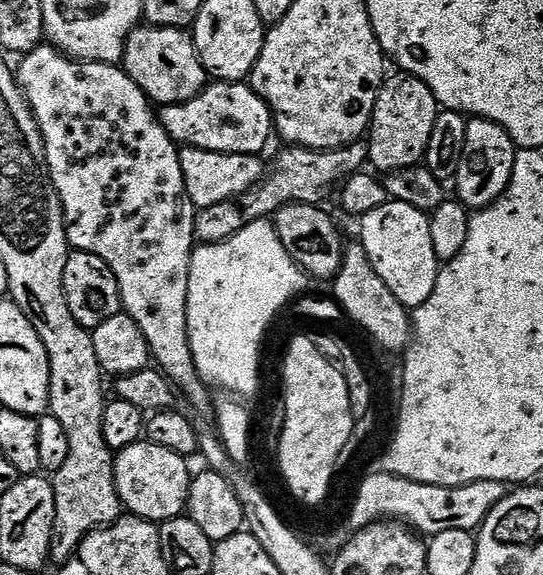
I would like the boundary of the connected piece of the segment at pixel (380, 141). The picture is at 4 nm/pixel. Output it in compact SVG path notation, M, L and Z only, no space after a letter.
M388 75L384 79L371 115L371 127L365 136L367 156L376 168L374 171L379 174L399 172L424 163L429 138L433 134L433 122L437 122L441 111L433 90L429 90L421 78L398 75Z

